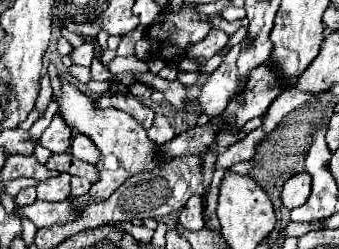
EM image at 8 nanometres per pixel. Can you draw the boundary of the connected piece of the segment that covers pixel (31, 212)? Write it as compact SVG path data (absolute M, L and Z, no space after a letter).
M36 200L30 206L18 206L16 210L20 216L32 220L36 224L36 228L46 228L46 226L54 226L58 222L70 222L78 216L76 208L70 206L68 200L62 202L44 202L44 200Z

